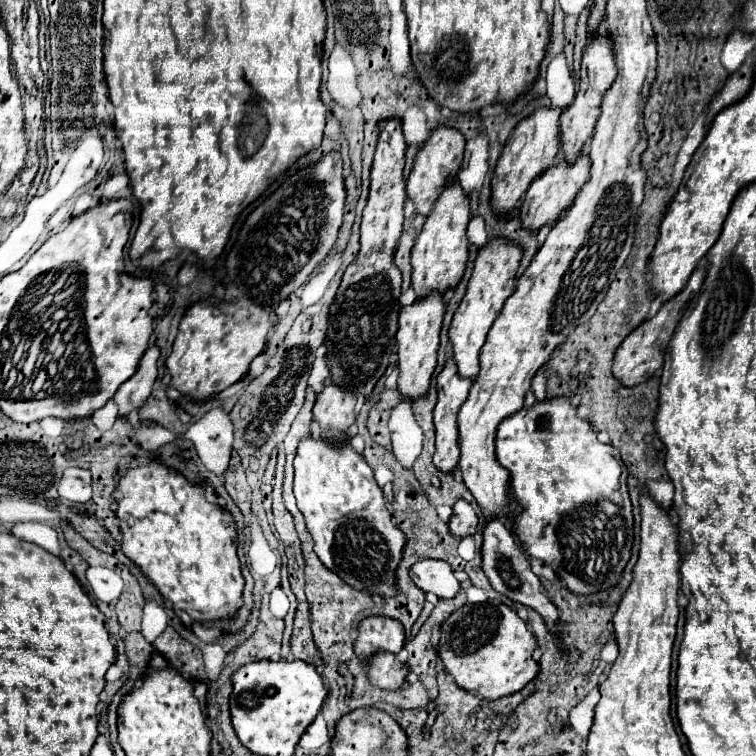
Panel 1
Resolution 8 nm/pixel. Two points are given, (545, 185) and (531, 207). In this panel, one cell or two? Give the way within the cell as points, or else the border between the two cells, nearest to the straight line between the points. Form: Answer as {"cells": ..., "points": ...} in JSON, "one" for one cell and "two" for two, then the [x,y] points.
{"cells":"one","points":[[536,203]]}

